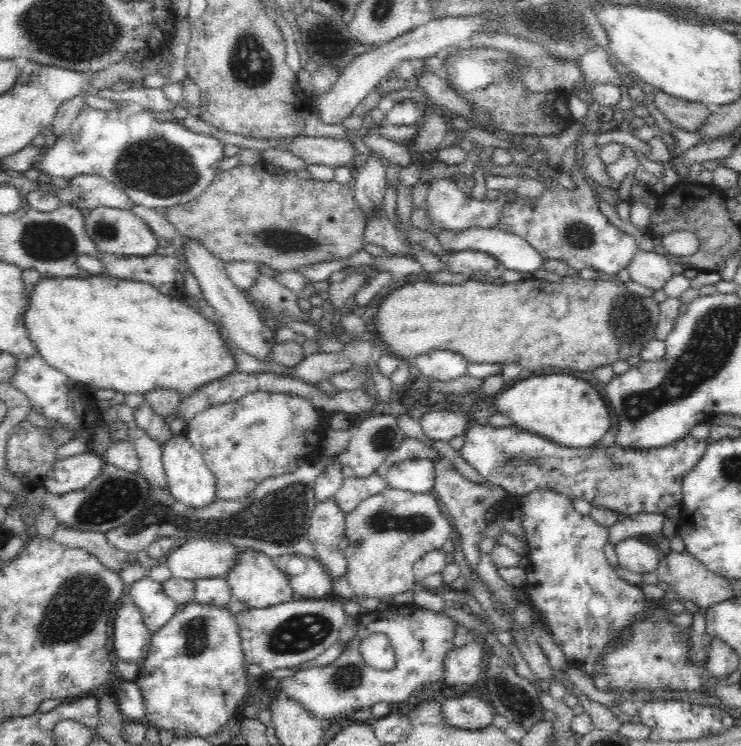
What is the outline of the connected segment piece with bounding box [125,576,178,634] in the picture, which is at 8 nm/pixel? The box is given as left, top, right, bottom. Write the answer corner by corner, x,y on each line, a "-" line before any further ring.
142,577
126,588
126,595
138,607
146,627
154,634
160,626
170,621
174,609
178,606
170,597
163,593
161,584

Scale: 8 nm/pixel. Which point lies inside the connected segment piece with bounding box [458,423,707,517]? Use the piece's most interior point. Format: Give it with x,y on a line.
630,481

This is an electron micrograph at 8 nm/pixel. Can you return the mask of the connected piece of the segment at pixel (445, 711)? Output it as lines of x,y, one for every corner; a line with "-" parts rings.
478,697
444,698
440,710
446,724
460,730
476,730
490,726
495,716
490,702

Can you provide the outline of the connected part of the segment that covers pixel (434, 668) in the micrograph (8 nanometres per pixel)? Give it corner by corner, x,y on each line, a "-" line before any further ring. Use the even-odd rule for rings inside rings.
416,603
394,604
366,612
357,624
358,634
332,663
306,668
281,680
279,691
300,702
321,721
322,718
340,718
346,712
358,709
370,709
377,702
402,702
425,687
441,687
444,660
454,648
454,638
460,626
452,616
422,608
-
376,632
386,634
394,649
395,663
388,670
372,668
360,652
360,642

